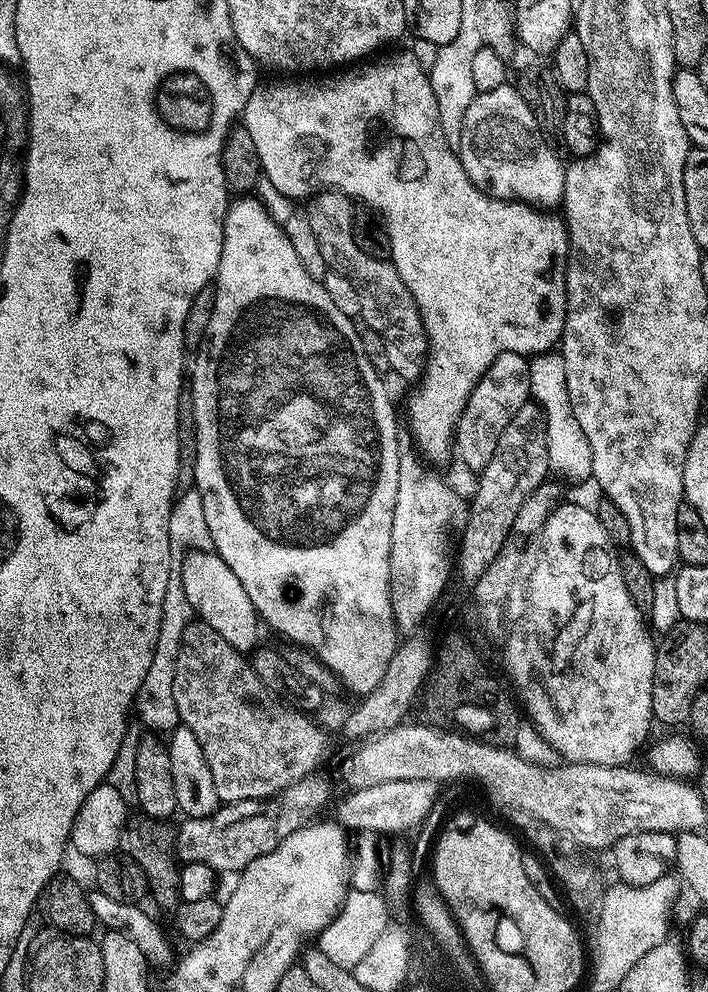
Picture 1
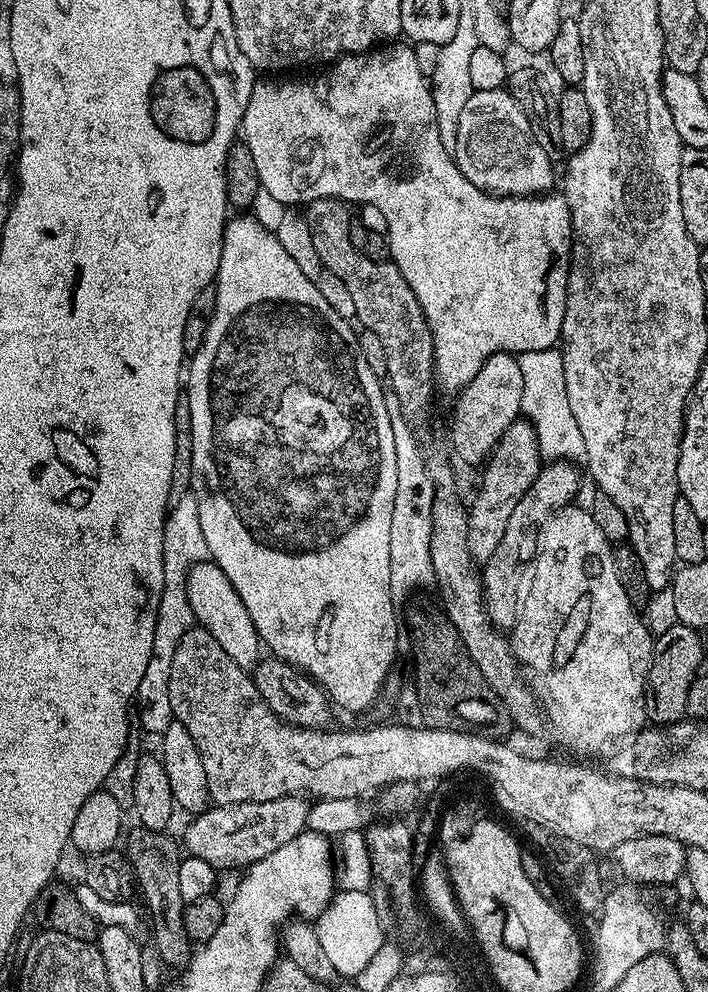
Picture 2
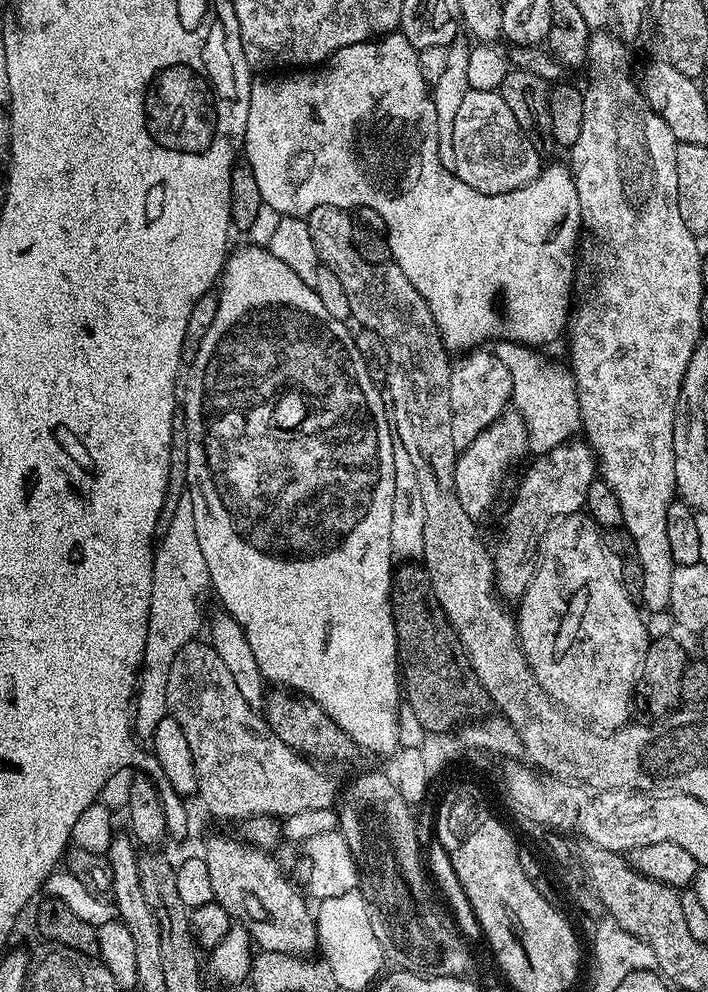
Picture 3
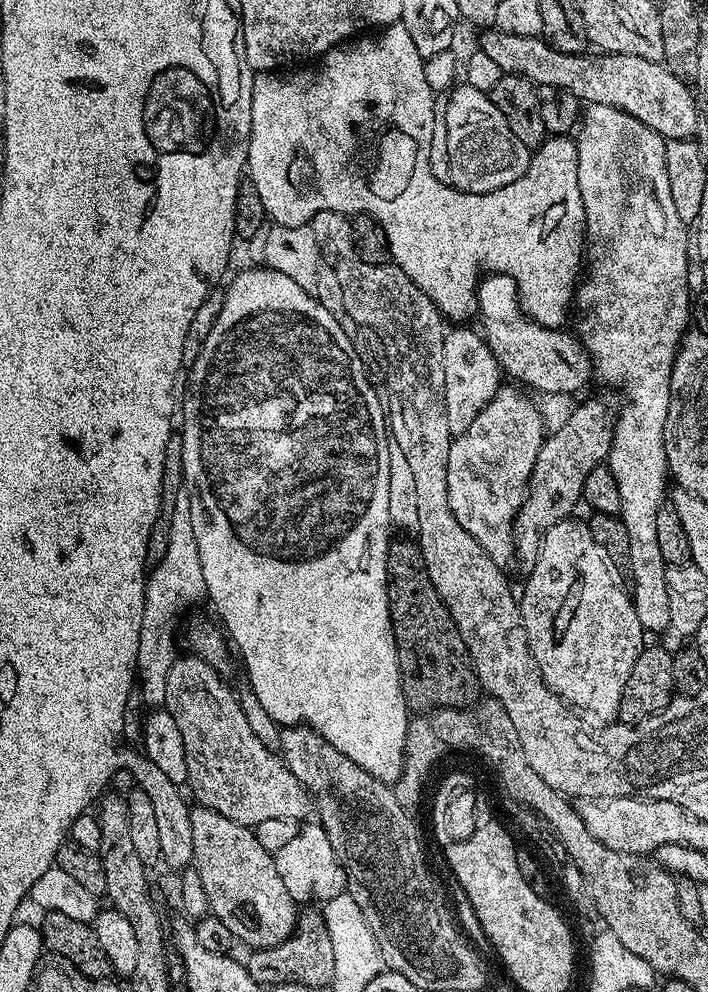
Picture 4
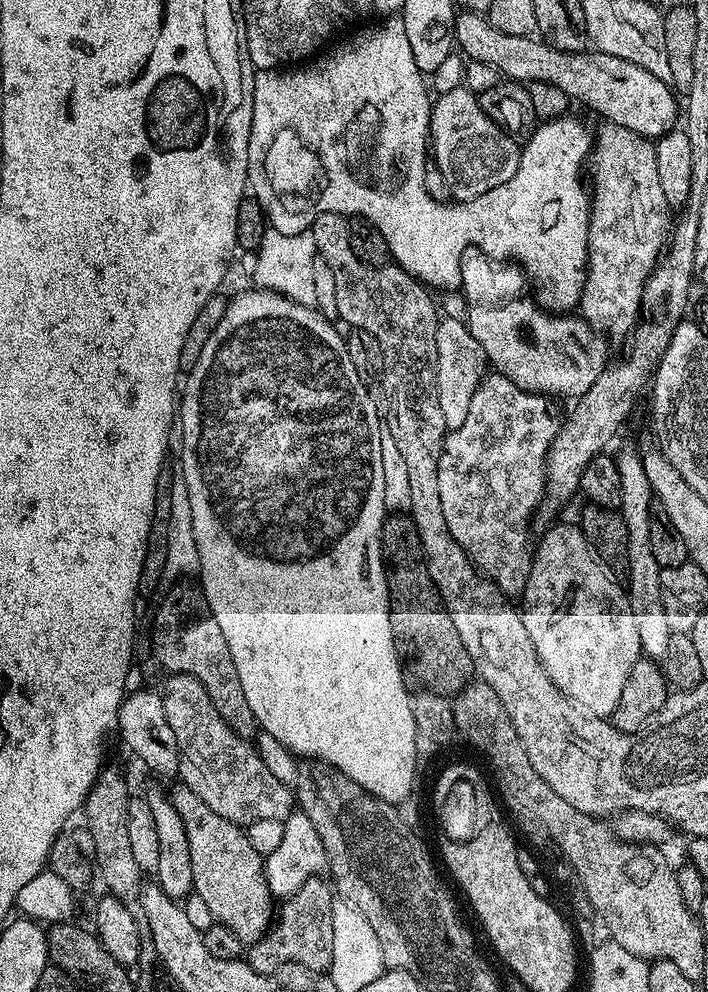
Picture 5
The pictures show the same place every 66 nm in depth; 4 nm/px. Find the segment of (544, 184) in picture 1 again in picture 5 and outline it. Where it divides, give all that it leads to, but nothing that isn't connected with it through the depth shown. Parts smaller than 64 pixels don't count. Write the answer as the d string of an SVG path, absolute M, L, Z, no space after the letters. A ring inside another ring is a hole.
M461 86L435 97L432 106L430 152L434 157L434 166L442 170L443 187L448 187L456 195L453 197L457 201L463 202L494 190L494 186L502 186L502 182L510 182L510 178L514 178L520 165L522 148L517 137L511 136L503 128L498 127L482 110L479 95L470 91L469 88Z

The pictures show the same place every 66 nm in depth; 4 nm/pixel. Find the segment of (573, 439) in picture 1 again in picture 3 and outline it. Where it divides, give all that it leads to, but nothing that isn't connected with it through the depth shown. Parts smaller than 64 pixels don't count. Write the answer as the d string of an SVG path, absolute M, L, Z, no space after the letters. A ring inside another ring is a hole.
M507 338L499 339L492 351L511 371L512 406L527 426L528 447L533 455L548 453L558 445L567 443L581 431L578 391L569 371L546 362L535 353L535 349Z

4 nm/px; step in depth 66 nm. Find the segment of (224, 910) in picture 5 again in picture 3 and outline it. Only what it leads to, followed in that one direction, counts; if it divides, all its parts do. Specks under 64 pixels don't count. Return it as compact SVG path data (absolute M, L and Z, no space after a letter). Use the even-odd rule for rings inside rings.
M212 836L208 841L204 844L204 849L202 849L202 855L204 861L206 862L207 869L210 870L210 883L214 888L214 901L217 904L220 904L224 909L229 912L237 921L247 922L246 927L250 933L251 939L254 941L255 947L259 949L260 952L281 952L282 954L290 954L291 956L303 956L307 957L309 954L315 953L318 948L318 941L316 939L316 918L313 912L313 909L310 907L308 909L309 901L305 899L302 895L300 897L300 892L295 888L294 885L291 884L290 881L284 877L284 872L282 869L276 865L276 860L274 857L270 856L265 849L255 846L249 842L245 842L243 839L235 840L232 836ZM264 911L264 917L256 916L252 921L244 921L251 918L255 912Z

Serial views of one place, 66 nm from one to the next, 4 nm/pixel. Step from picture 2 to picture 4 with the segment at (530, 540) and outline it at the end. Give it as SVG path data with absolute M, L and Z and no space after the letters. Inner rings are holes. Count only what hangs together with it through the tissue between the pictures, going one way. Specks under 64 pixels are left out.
M596 396L585 404L577 403L566 424L557 432L551 433L538 450L538 458L530 474L528 493L512 527L516 547L515 563L520 564L521 573L532 571L546 538L546 530L575 513L572 511L575 510L576 503L581 503L590 470L607 461L617 411L617 405L612 405L604 396Z

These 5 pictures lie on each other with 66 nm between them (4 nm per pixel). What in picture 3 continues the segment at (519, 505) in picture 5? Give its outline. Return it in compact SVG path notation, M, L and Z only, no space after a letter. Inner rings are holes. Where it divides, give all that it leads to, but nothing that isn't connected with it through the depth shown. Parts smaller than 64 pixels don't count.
M515 410L505 412L485 432L478 434L478 438L474 438L474 442L470 442L470 446L463 448L456 457L454 490L458 494L458 502L462 502L462 510L473 518L486 515L500 492L504 475L511 470L512 463L522 459L528 451L527 426Z

